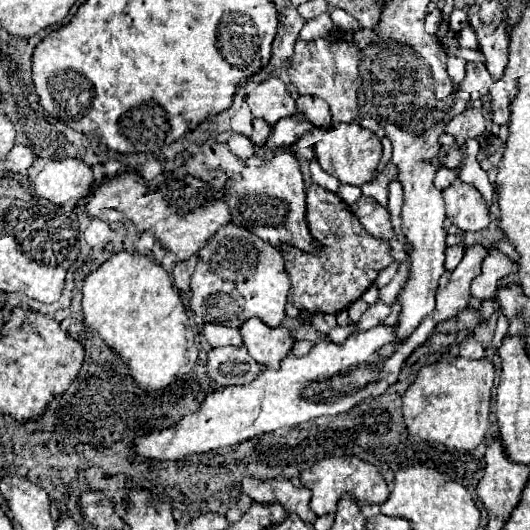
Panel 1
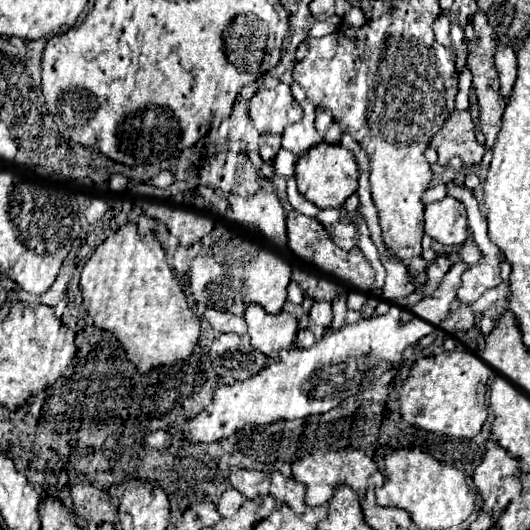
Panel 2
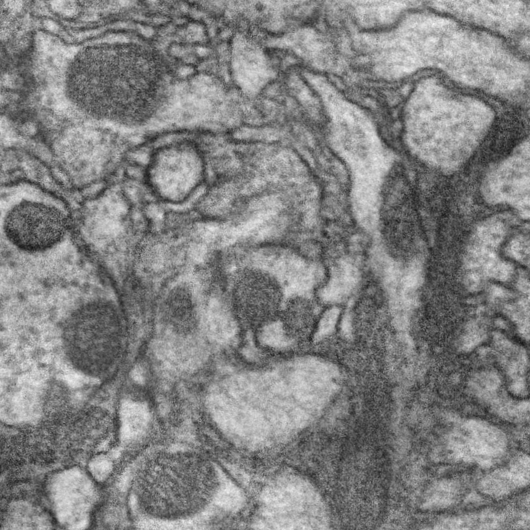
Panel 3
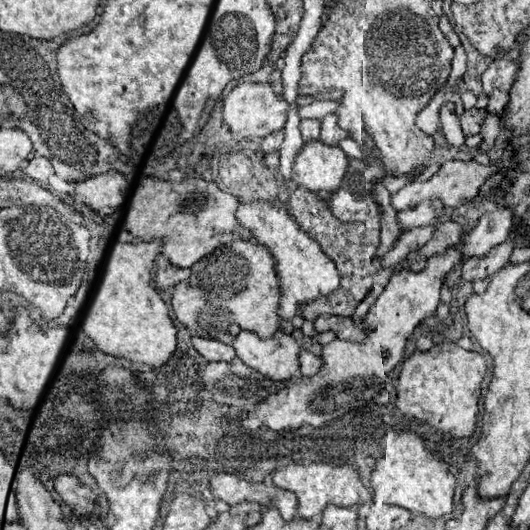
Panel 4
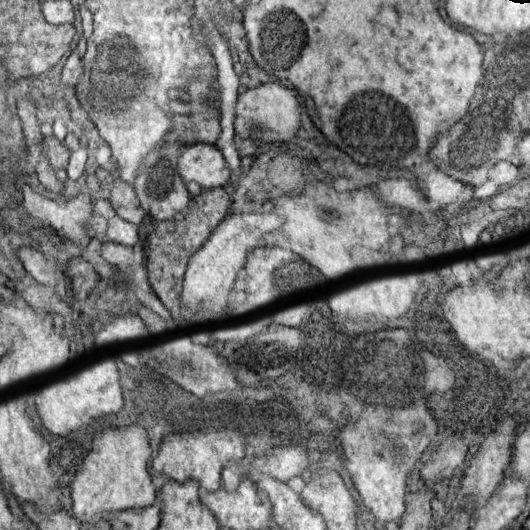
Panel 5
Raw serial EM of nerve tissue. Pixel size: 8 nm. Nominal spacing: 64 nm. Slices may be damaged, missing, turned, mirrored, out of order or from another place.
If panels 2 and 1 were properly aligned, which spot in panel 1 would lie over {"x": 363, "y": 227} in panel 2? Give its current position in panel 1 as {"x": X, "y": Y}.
{"x": 383, "y": 202}

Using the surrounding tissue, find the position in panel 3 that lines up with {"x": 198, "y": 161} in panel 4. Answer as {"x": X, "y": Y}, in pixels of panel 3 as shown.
{"x": 140, "y": 290}

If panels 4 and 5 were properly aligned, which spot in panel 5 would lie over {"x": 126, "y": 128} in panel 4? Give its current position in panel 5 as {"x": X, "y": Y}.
{"x": 419, "y": 126}

